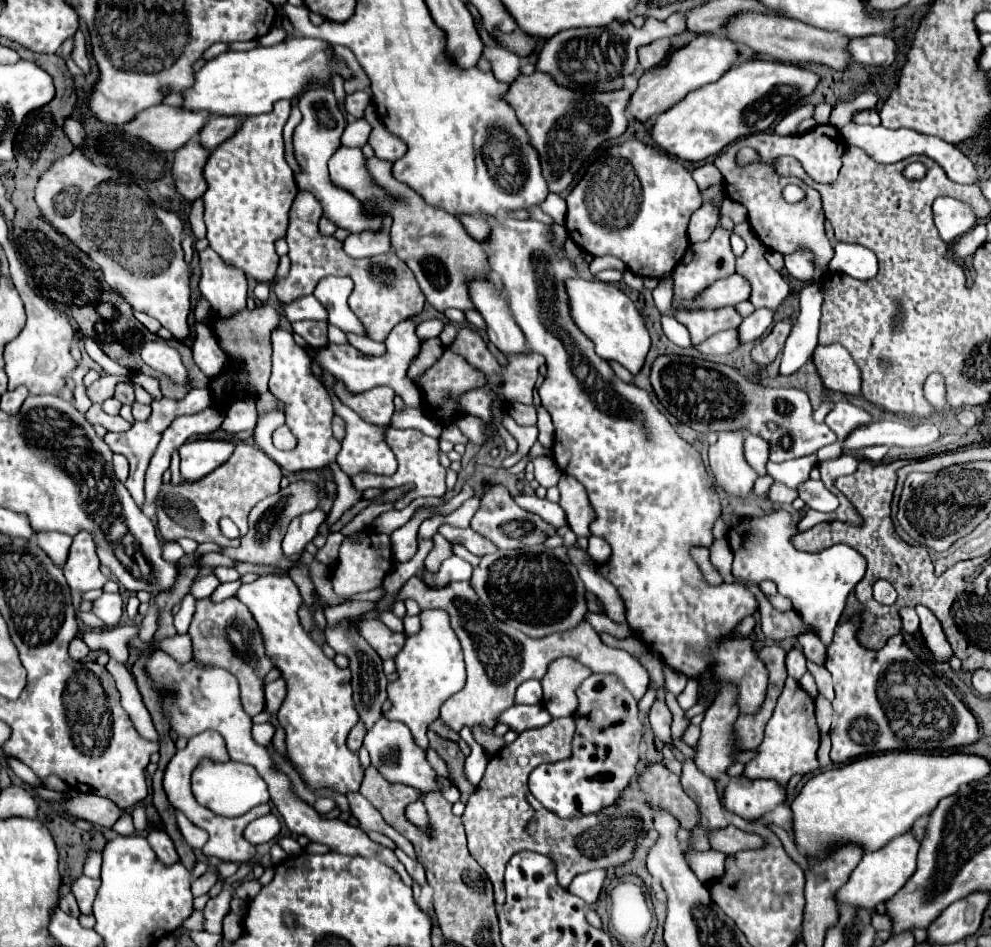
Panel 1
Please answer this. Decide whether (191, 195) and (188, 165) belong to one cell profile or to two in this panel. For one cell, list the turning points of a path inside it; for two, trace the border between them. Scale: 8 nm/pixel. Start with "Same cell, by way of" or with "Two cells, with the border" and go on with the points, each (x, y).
Same cell, by way of (196, 180)

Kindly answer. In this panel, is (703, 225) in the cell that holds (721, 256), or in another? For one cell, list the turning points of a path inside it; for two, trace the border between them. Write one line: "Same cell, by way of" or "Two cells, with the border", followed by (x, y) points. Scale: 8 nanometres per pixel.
Two cells, with the border (692, 245), (708, 240), (711, 237), (711, 234), (713, 234), (713, 232), (715, 231), (715, 228), (719, 224)

